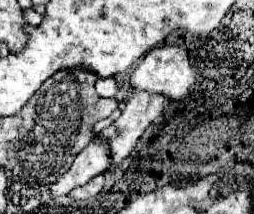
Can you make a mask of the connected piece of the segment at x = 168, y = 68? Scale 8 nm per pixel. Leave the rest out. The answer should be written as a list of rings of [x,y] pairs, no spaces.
[[[165,45],[165,47],[155,47],[145,55],[145,59],[131,71],[129,77],[129,87],[133,91],[147,91],[147,93],[159,93],[171,101],[181,101],[189,95],[191,87],[195,83],[195,73],[191,67],[191,59],[183,47],[177,45]]]

